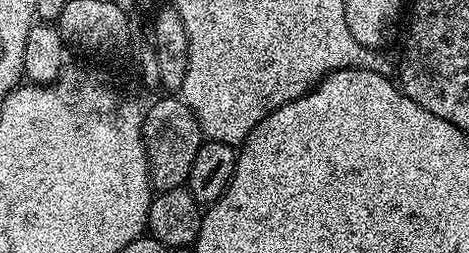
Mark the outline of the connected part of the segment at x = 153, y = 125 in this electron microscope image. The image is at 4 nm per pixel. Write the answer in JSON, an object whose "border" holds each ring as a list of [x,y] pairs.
{"border":[[[165,95],[143,113],[141,126],[145,140],[145,154],[149,160],[149,183],[154,190],[179,189],[188,182],[191,175],[191,163],[195,163],[195,154],[199,151],[201,128],[187,103],[177,95]]]}

